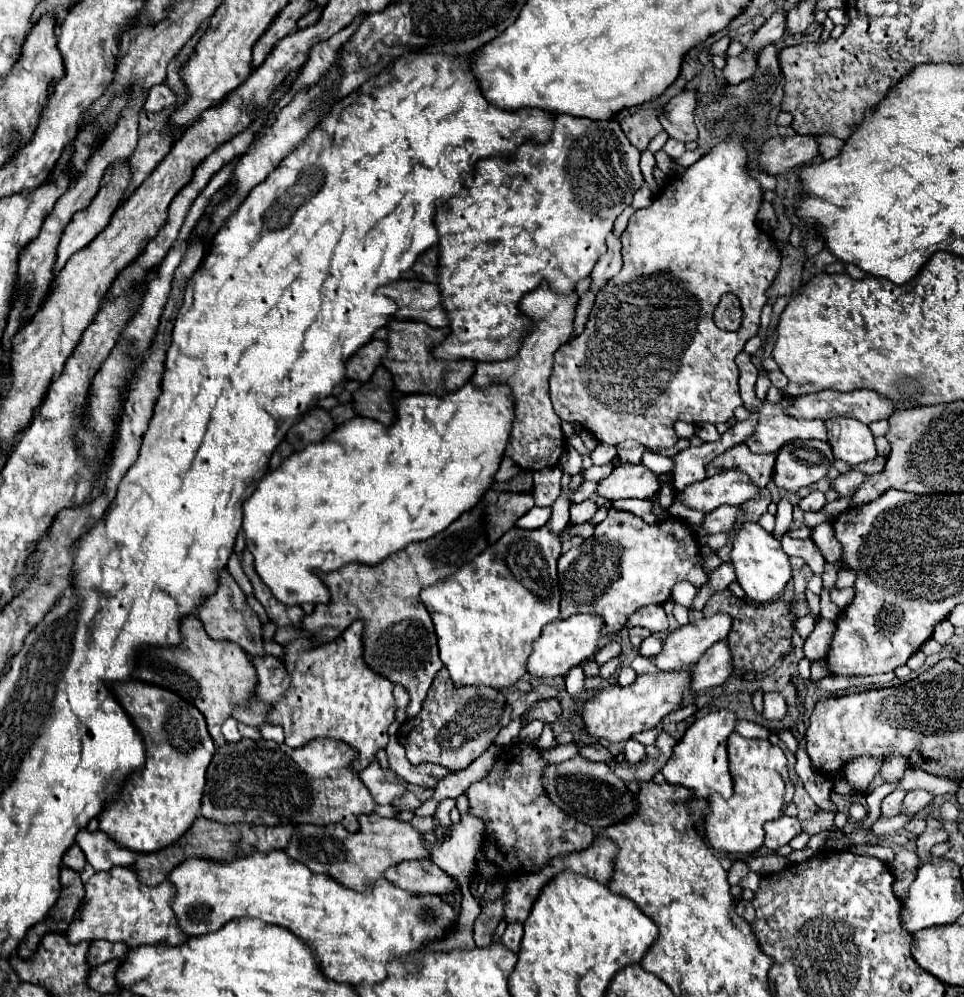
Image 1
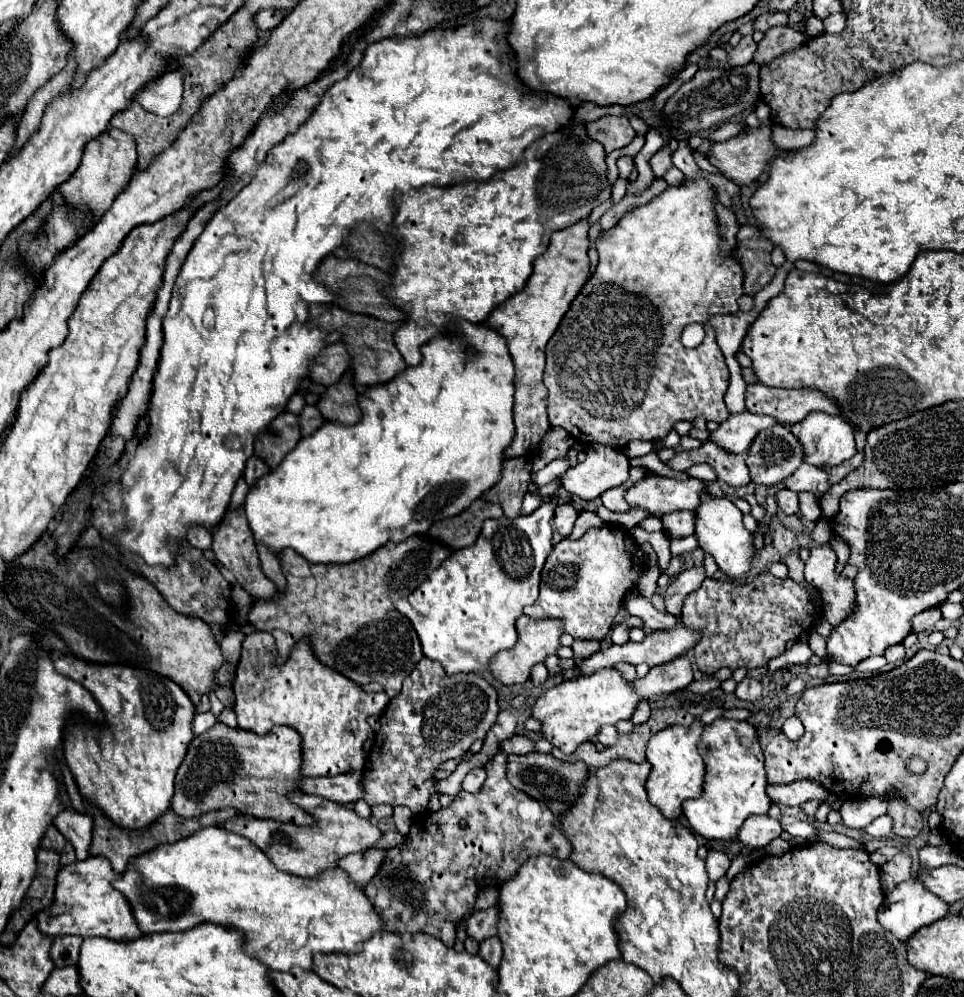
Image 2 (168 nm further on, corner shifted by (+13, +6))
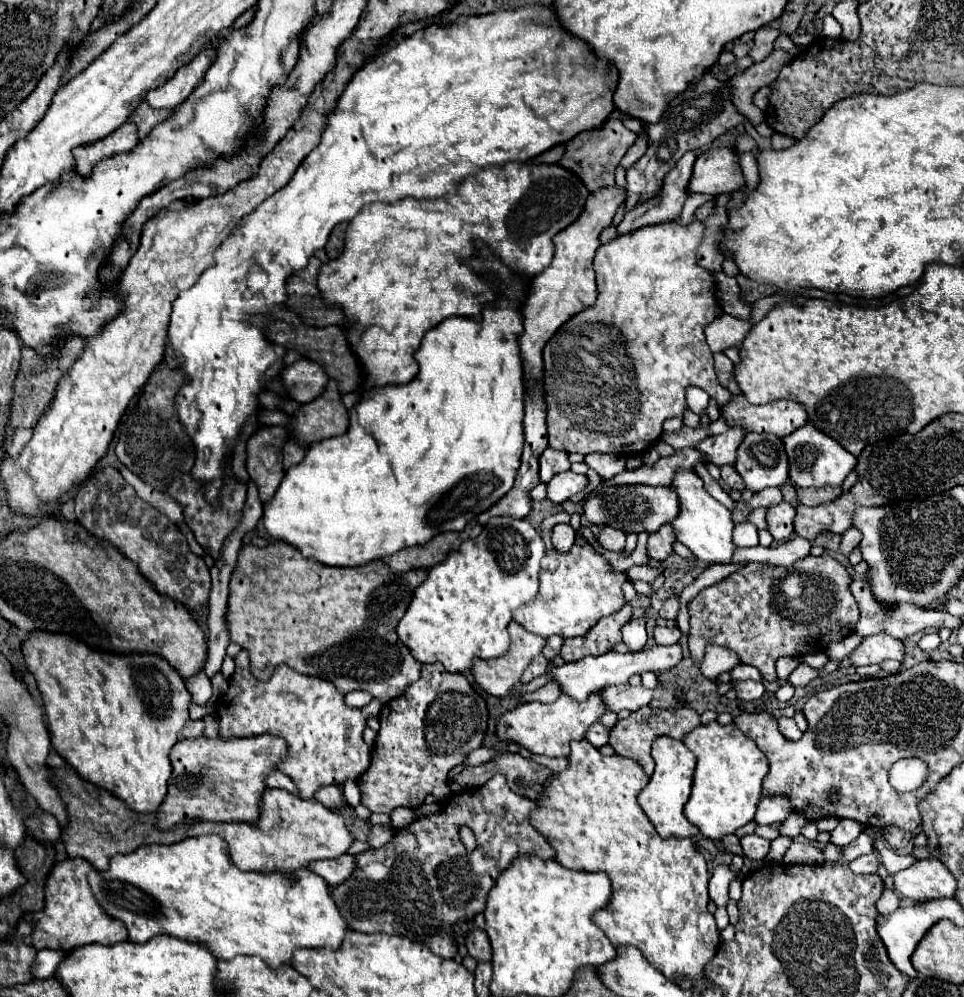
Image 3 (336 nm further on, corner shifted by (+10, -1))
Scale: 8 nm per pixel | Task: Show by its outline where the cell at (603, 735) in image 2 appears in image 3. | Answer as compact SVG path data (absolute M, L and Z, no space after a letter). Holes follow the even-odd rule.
M596 723L596 725L592 725L592 727L588 729L586 739L588 739L594 747L600 749L602 745L608 745L608 741L610 741L610 729L604 727L602 723Z

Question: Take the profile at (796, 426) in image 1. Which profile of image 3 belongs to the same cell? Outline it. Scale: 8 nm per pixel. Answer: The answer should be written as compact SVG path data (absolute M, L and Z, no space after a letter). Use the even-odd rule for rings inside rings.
M732 427L726 433L706 437L698 445L698 451L706 453L708 455L708 461L710 463L716 463L718 467L720 465L726 465L726 463L732 465L732 463L736 463L736 451L738 451L740 443L744 441L744 435L746 435L746 429Z

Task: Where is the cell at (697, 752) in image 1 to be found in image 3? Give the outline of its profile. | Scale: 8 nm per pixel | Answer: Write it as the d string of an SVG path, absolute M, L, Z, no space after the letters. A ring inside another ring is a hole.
M672 737L656 739L652 745L652 757L654 757L656 769L650 777L650 783L638 795L640 807L644 809L644 813L648 815L648 819L654 823L656 831L664 839L666 837L694 837L694 835L698 835L698 829L682 813L682 809L690 797L694 769L696 769L696 757L682 741L672 739Z

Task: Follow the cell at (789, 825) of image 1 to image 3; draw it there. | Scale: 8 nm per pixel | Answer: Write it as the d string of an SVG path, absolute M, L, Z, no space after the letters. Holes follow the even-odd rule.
M752 833L752 835L744 835L744 837L740 839L740 843L742 843L742 849L744 849L746 857L758 861L758 859L764 859L764 857L768 855L772 841L764 839L764 837L756 835L756 833Z

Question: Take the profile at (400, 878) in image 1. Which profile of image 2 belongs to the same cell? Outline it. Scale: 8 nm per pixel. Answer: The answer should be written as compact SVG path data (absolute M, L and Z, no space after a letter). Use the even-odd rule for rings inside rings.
M367 850L367 852L357 852L357 854L349 854L343 856L337 866L341 870L347 872L347 876L359 886L363 888L365 884L369 884L369 880L377 874L377 868L381 866L385 858L385 850Z

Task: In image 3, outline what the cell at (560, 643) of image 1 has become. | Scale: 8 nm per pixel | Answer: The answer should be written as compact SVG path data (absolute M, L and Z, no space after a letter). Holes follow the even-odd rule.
M512 621L508 625L508 633L512 639L512 645L506 655L498 659L474 659L472 673L476 677L476 683L490 695L506 697L512 693L512 689L520 683L520 677L528 663L542 653L546 639L528 633L520 623Z

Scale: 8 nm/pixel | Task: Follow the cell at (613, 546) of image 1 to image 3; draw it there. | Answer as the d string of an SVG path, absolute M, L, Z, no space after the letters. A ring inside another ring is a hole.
M590 543L588 545L572 545L568 553L548 551L542 559L540 573L540 591L532 603L514 611L514 621L518 621L526 631L552 637L558 635L562 639L586 635L602 617L620 611L626 605L622 597L622 583L628 581L624 571L614 569L604 555L600 555Z

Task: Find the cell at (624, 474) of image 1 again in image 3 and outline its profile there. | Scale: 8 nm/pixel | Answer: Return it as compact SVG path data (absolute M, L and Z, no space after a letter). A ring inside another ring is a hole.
M564 471L552 477L548 483L548 499L552 503L564 503L572 499L576 493L586 491L588 487L588 477L586 475L576 475L572 471Z

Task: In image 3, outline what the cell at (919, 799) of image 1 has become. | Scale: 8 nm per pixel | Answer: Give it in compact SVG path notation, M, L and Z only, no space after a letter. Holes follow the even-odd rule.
M840 819L838 827L832 831L830 841L844 847L844 845L852 843L852 839L856 839L864 829L866 829L864 823L856 823L854 819Z

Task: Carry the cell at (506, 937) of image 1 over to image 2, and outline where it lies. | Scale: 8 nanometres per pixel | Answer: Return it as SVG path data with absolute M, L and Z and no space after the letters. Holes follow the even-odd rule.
M497 936L489 938L489 940L483 940L479 944L479 956L493 968L499 966L501 962L501 956L503 956L503 948L501 948L501 940Z

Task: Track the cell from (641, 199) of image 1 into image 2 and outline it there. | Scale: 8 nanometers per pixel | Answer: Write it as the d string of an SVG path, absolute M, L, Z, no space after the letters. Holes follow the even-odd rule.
M621 156L617 160L617 168L619 168L619 176L621 178L629 178L629 174L633 172L635 164L633 164L633 156Z

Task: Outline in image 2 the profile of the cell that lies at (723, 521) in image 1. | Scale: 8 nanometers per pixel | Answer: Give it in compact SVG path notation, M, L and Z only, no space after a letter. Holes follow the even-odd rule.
M681 510L681 512L671 512L661 516L663 530L669 538L685 538L693 534L693 524L695 524L695 512Z

